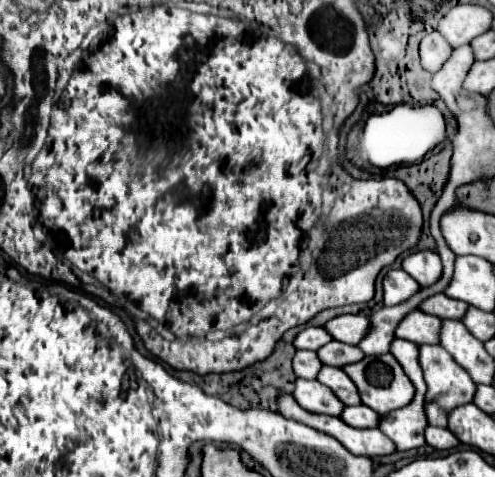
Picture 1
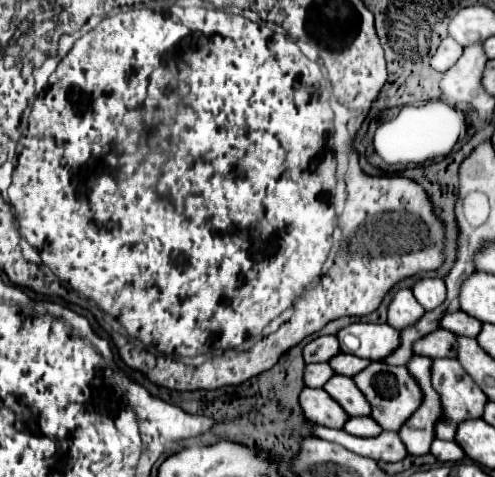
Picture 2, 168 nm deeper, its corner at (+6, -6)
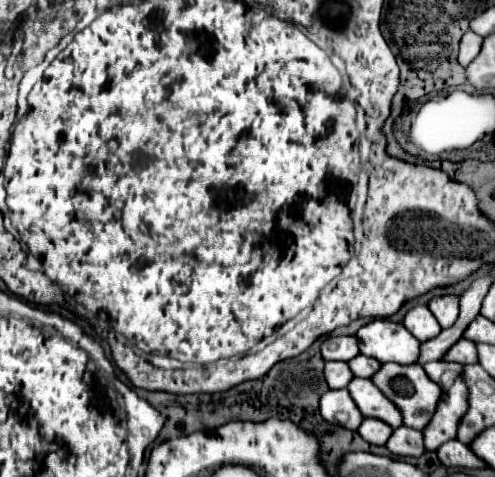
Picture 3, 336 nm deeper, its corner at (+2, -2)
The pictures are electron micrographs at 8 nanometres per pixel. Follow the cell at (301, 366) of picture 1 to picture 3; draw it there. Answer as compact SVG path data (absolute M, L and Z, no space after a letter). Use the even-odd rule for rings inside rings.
M327 361L325 363L325 379L331 389L345 389L351 383L353 373L351 373L349 365L343 361Z

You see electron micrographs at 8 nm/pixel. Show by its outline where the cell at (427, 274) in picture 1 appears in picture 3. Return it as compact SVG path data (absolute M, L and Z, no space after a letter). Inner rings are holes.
M455 295L435 297L435 299L431 299L429 309L431 309L431 313L435 315L435 319L439 321L439 325L441 325L443 329L447 329L447 327L451 327L451 325L457 321L457 317L459 317L459 297L455 297Z

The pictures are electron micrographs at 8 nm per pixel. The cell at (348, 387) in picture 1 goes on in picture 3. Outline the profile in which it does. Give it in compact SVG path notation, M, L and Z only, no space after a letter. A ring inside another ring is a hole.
M355 377L353 383L349 383L349 393L355 399L359 411L363 413L363 417L375 417L381 419L385 423L389 423L393 429L403 425L401 419L401 411L397 409L397 405L393 405L377 387L371 379L359 379Z

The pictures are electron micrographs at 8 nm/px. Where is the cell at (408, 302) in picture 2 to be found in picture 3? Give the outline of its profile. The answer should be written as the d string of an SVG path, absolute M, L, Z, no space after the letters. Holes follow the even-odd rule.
M417 305L413 307L407 315L403 325L419 339L419 341L429 341L435 339L437 333L441 331L437 319L433 317L433 313L425 307L425 305Z

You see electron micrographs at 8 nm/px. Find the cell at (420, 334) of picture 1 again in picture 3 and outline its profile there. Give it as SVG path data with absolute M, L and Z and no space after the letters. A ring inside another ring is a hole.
M461 339L451 351L445 355L445 361L455 361L461 365L473 365L479 361L477 357L477 347L475 343L469 343L469 339Z

